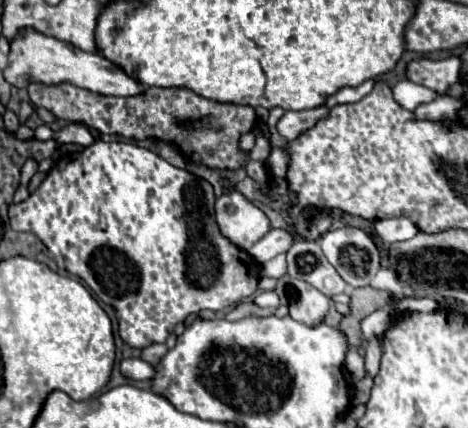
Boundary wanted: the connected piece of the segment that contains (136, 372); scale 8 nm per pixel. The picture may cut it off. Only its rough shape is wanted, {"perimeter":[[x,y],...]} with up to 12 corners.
{"perimeter":[[141,358],[121,362],[121,374],[131,380],[151,380],[155,370]]}

